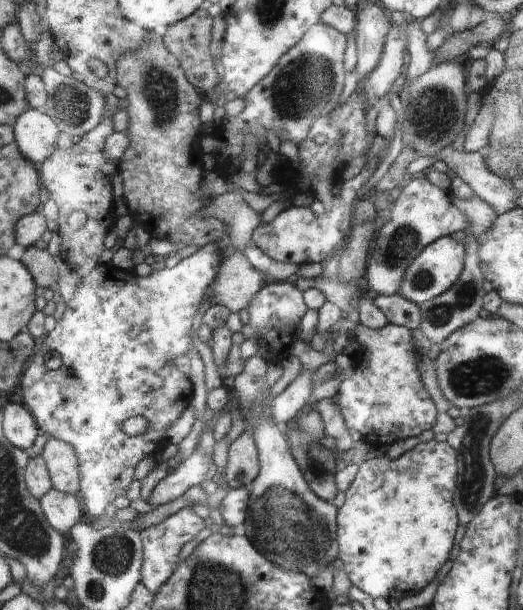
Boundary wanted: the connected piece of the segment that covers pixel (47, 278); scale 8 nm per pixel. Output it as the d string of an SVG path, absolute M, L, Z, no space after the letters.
M38 246L30 247L21 260L32 271L39 286L57 289L59 267L55 257L48 250L42 250Z

